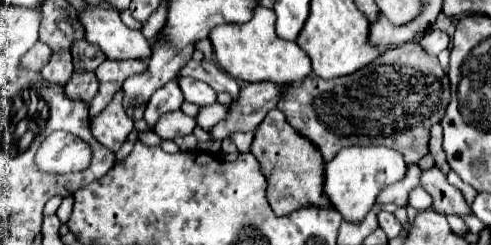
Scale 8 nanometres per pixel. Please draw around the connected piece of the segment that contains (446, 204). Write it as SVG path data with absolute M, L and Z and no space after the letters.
M431 167L421 171L421 187L433 197L433 209L443 215L473 215L471 205L465 201L463 193L449 185L445 173L439 167Z

